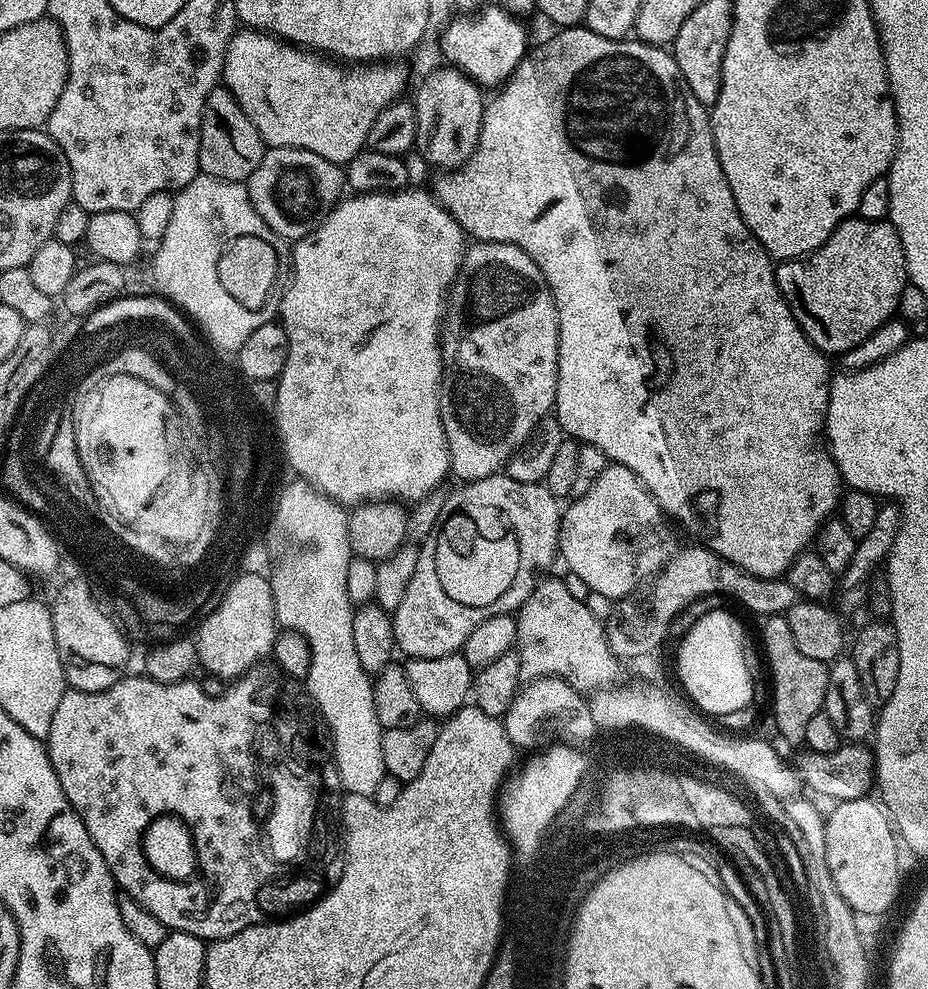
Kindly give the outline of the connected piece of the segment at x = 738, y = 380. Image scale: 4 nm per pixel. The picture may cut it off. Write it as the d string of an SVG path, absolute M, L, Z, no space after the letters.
M587 26L562 28L555 34L557 36L550 37L545 44L540 44L537 48L535 45L531 50L525 52L522 62L518 62L518 66L512 71L512 77L504 81L502 87L495 93L497 96L493 100L491 97L485 103L484 121L478 138L478 146L472 157L462 167L437 175L440 177L436 180L436 188L434 187L436 201L456 219L460 229L469 237L476 236L479 232L488 232L484 233L487 239L518 246L526 254L530 254L530 258L536 263L538 270L542 270L542 274L550 286L550 294L554 298L556 313L558 314L558 386L556 387L554 419L560 424L560 429L564 431L565 437L580 444L598 446L598 450L602 450L602 454L606 454L611 463L621 464L630 470L634 470L634 474L644 483L648 493L658 502L658 506L664 511L664 515L675 521L677 525L680 523L690 535L697 536L700 539L697 541L703 547L718 553L722 559L729 560L734 566L738 566L755 576L761 576L762 578L783 577L790 565L800 557L800 553L815 541L820 527L823 526L825 520L837 511L842 499L840 471L836 463L832 461L832 455L829 454L825 441L822 439L824 419L828 413L829 357L813 346L806 338L806 334L800 329L799 322L794 318L787 302L784 301L780 287L776 285L776 269L772 257L760 245L758 238L754 238L754 234L740 217L740 211L734 202L734 194L730 194L730 182L726 182L726 174L722 174L722 166L718 162L718 154L712 137L709 109L700 104L698 98L694 98L694 94L690 94L690 90L678 70L678 62L672 56L671 51L658 44L646 44L639 38L622 40L602 38L602 34L594 34Z

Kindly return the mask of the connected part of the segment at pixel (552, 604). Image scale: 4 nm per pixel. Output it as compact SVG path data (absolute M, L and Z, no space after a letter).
M545 577L536 587L531 598L516 613L517 656L521 681L537 680L540 677L558 677L579 692L596 692L613 687L620 678L622 662L609 649L607 631L587 606L585 601L574 598L566 589L563 579Z

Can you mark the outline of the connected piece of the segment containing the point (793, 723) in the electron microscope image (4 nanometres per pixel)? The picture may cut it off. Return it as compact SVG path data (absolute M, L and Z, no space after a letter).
M787 615L769 616L764 624L764 652L768 655L768 668L772 671L772 706L770 712L776 716L778 730L784 740L788 739L798 746L804 744L806 725L814 714L824 707L828 664L822 660L806 658L798 645L794 643L794 634L790 634L790 622Z

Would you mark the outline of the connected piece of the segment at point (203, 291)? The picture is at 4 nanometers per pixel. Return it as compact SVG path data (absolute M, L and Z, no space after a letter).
M197 174L186 187L175 193L172 204L172 213L168 216L168 225L164 228L164 237L160 240L160 245L156 248L156 257L152 260L152 276L156 279L155 291L163 299L171 302L184 314L194 321L195 327L199 329L205 337L209 336L218 347L224 352L239 353L242 342L258 330L258 326L269 323L269 320L262 314L253 314L240 308L240 303L232 300L226 295L221 287L221 280L216 280L216 255L231 242L233 236L243 233L250 234L250 237L260 236L265 240L266 245L270 245L278 240L278 237L262 222L258 210L250 202L247 183L239 180L223 180Z

